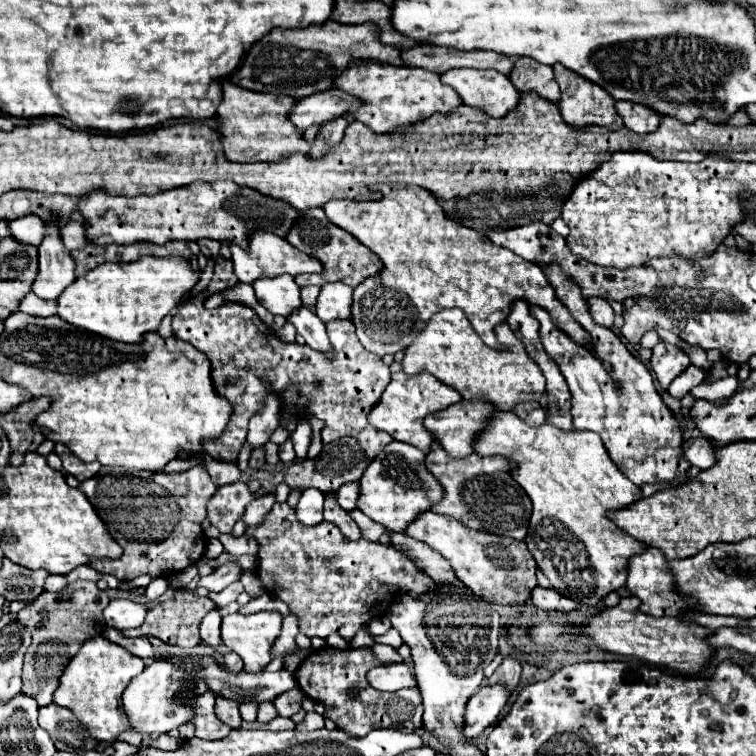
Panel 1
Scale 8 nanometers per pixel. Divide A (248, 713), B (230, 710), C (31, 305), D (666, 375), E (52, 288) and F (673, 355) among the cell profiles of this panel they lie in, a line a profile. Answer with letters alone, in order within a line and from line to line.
A
B
C
D F
E

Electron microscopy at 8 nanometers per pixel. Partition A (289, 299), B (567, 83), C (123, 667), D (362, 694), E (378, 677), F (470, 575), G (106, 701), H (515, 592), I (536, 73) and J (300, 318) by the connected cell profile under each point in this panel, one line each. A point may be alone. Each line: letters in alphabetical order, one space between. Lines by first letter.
A
B
C G
D
E
F H
I
J

